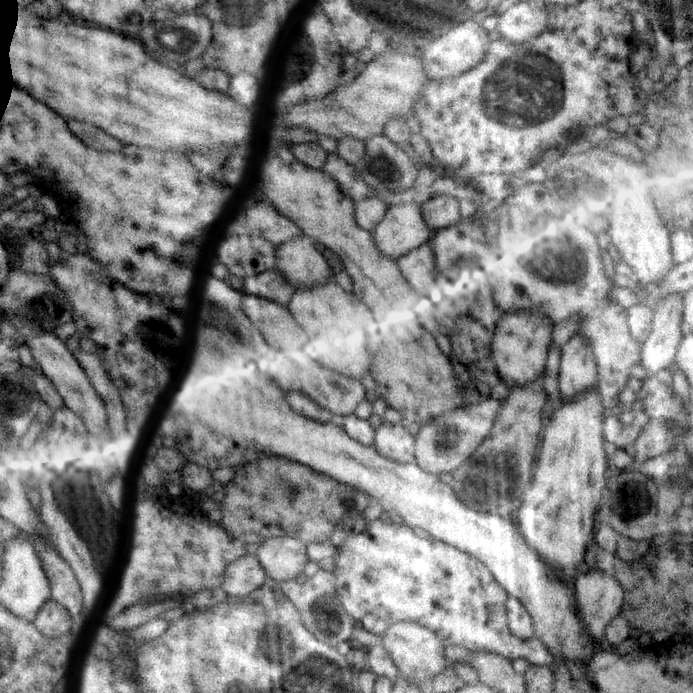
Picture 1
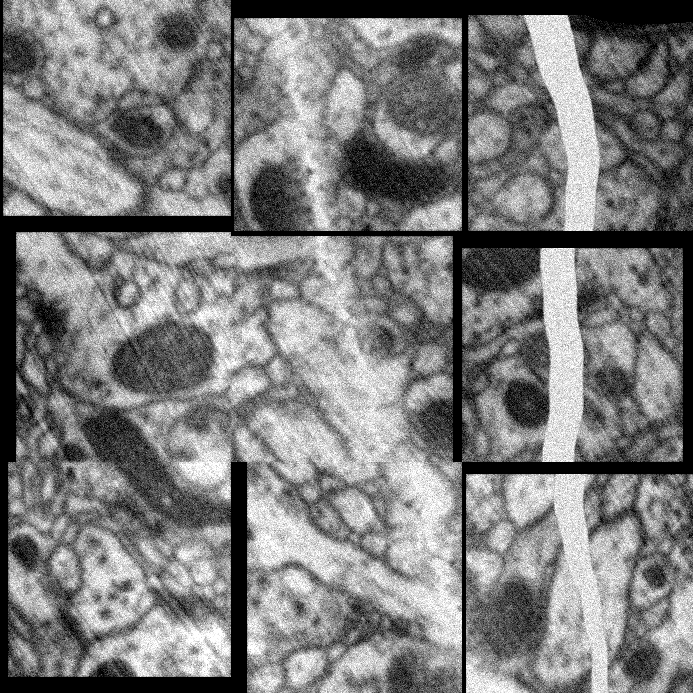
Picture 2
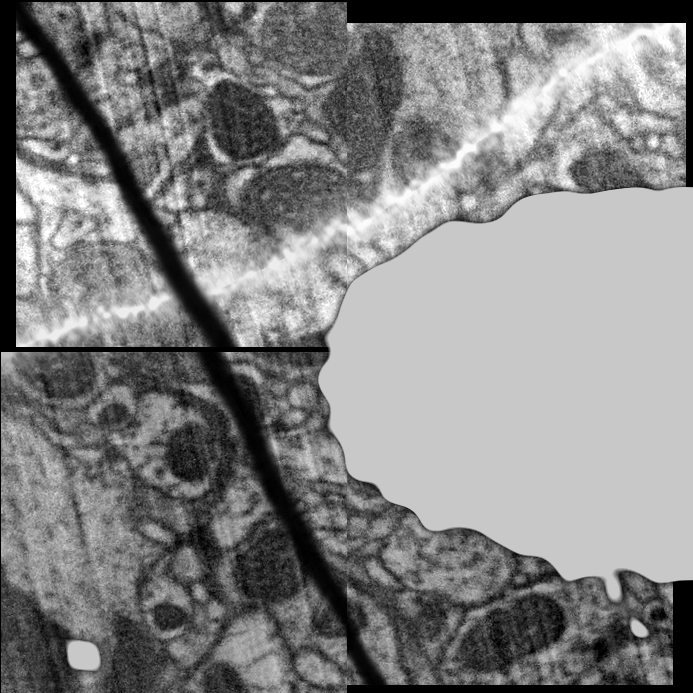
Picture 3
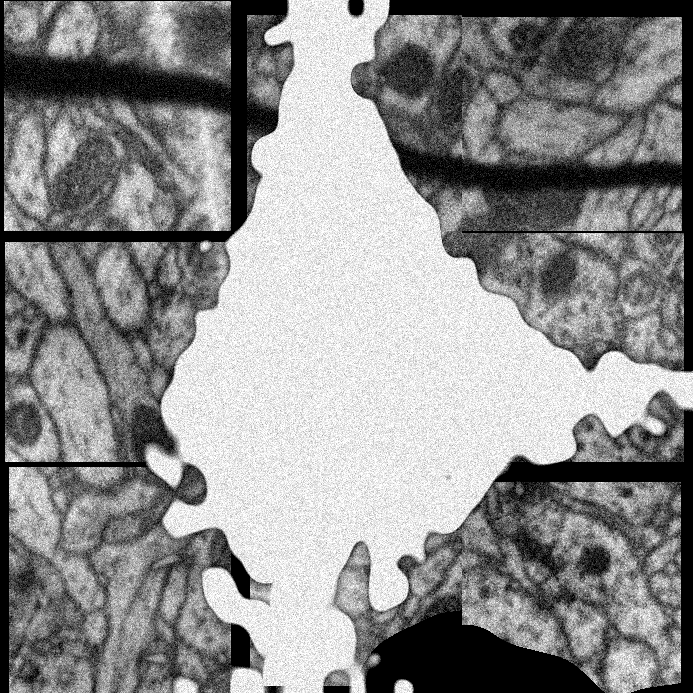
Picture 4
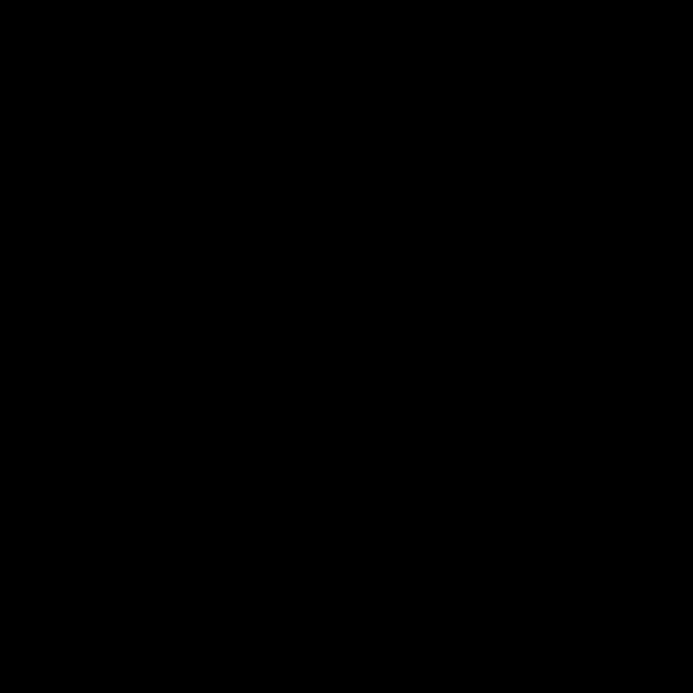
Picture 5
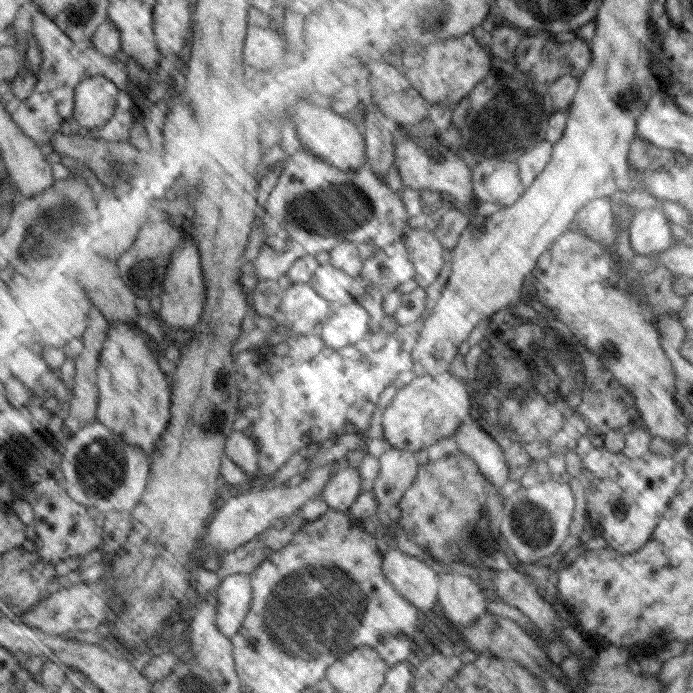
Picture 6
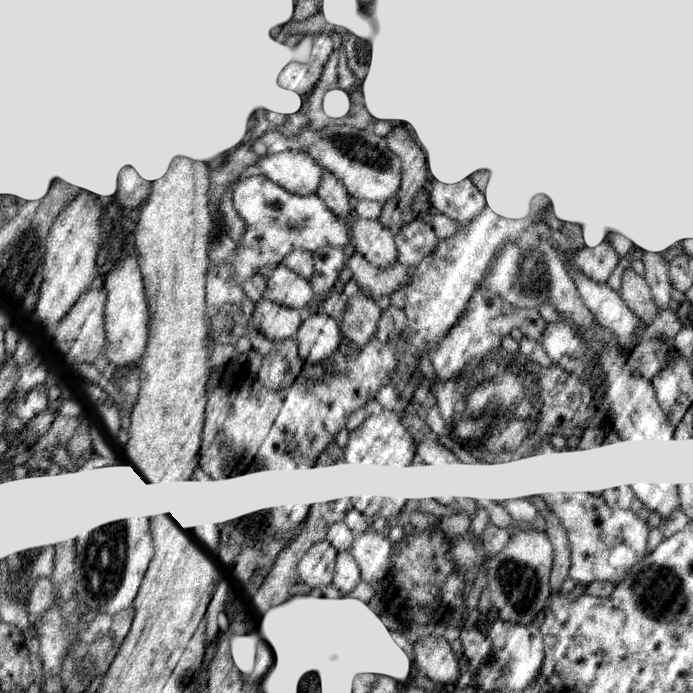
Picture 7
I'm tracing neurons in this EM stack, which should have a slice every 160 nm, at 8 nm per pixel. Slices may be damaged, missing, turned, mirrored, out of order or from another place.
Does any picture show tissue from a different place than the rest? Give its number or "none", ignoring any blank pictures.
3

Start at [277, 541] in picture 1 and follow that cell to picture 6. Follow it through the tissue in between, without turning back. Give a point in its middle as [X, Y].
[418, 581]

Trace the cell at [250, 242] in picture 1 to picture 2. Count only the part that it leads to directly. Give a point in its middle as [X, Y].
[244, 384]

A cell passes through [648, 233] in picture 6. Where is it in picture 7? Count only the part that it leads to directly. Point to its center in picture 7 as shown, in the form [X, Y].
[596, 261]

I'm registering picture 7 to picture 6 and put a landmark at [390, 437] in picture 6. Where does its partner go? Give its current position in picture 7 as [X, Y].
[364, 505]

